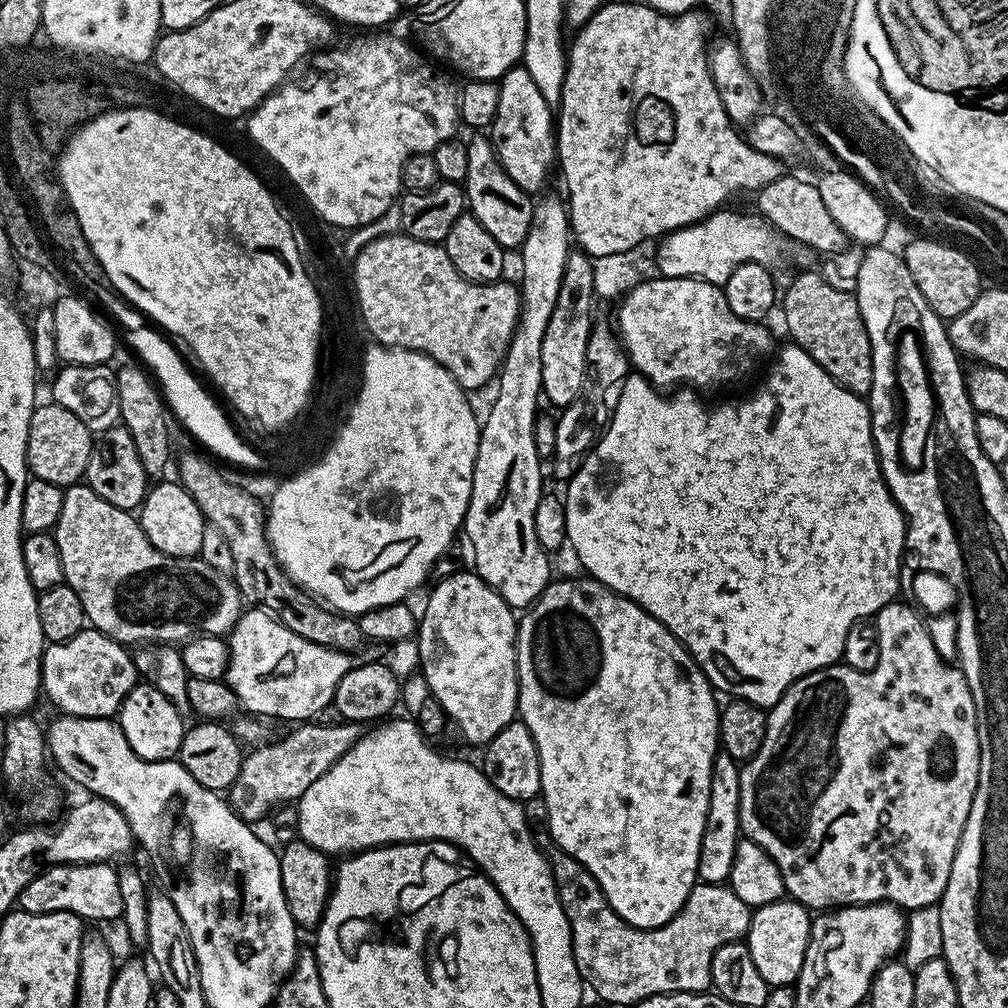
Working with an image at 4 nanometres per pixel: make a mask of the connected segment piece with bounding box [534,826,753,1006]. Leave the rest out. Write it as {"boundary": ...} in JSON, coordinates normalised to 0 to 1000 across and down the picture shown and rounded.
{"boundary":[[[543,820],[531,822],[532,836],[542,843],[544,856],[548,859],[548,870],[554,883],[554,891],[558,895],[558,903],[562,903],[562,911],[565,915],[565,927],[569,938],[569,954],[573,954],[573,966],[580,977],[587,980],[603,996],[623,996],[630,998],[635,992],[646,988],[656,988],[662,984],[700,984],[707,979],[705,958],[709,944],[721,936],[728,936],[741,930],[742,920],[746,914],[747,902],[743,901],[724,879],[718,877],[700,877],[691,875],[687,886],[681,891],[677,903],[665,915],[652,921],[630,921],[621,916],[616,909],[601,895],[593,875],[565,847],[558,844],[548,836],[548,829]]]}

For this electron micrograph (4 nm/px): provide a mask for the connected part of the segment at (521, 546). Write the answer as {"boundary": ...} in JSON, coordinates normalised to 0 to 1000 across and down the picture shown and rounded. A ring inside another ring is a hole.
{"boundary":[[[550,194],[533,199],[529,206],[526,226],[516,245],[518,254],[518,280],[516,315],[511,331],[500,350],[500,357],[492,375],[492,391],[488,403],[476,424],[474,450],[471,454],[468,471],[466,498],[458,521],[468,540],[470,552],[469,564],[472,569],[495,589],[504,601],[510,605],[519,605],[536,591],[538,585],[547,578],[546,552],[534,538],[530,527],[530,507],[534,495],[540,489],[538,482],[538,455],[530,442],[529,423],[534,412],[534,399],[537,394],[538,377],[538,334],[546,317],[547,309],[554,298],[554,289],[561,271],[563,251],[567,248],[566,222],[563,221],[563,205]]]}

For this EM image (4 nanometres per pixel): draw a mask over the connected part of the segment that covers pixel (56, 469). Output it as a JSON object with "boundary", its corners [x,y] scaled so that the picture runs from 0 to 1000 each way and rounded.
{"boundary":[[[51,399],[41,400],[33,405],[30,415],[30,427],[26,438],[28,467],[35,475],[42,478],[54,478],[54,482],[64,485],[70,480],[83,476],[83,467],[89,458],[89,446],[93,430],[78,417],[65,403]]]}

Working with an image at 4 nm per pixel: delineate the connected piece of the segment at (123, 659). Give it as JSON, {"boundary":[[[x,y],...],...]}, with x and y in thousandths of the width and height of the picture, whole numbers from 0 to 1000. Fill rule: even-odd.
{"boundary":[[[84,622],[82,627],[73,629],[73,633],[69,633],[65,637],[58,637],[57,639],[48,639],[44,644],[44,652],[40,658],[40,678],[42,680],[42,687],[45,691],[49,690],[52,693],[52,698],[64,710],[84,710],[85,712],[111,712],[118,707],[119,698],[125,692],[125,688],[129,688],[129,685],[135,682],[137,672],[135,670],[135,662],[131,656],[128,644],[124,640],[119,639],[115,635],[110,635],[105,629],[96,627],[94,623]]]}

